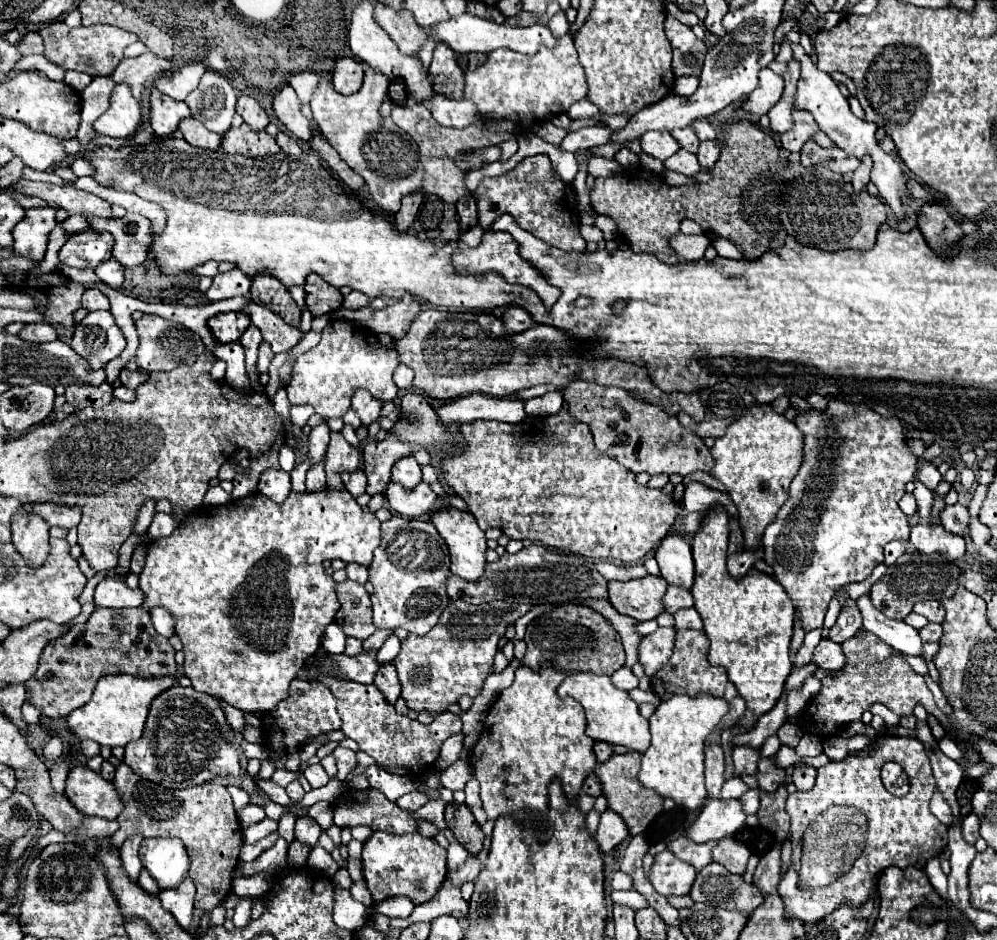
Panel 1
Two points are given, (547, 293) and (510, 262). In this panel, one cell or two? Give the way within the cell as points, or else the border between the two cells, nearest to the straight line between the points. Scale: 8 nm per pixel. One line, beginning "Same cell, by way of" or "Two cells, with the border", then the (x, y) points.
Same cell, by way of (526, 273)

